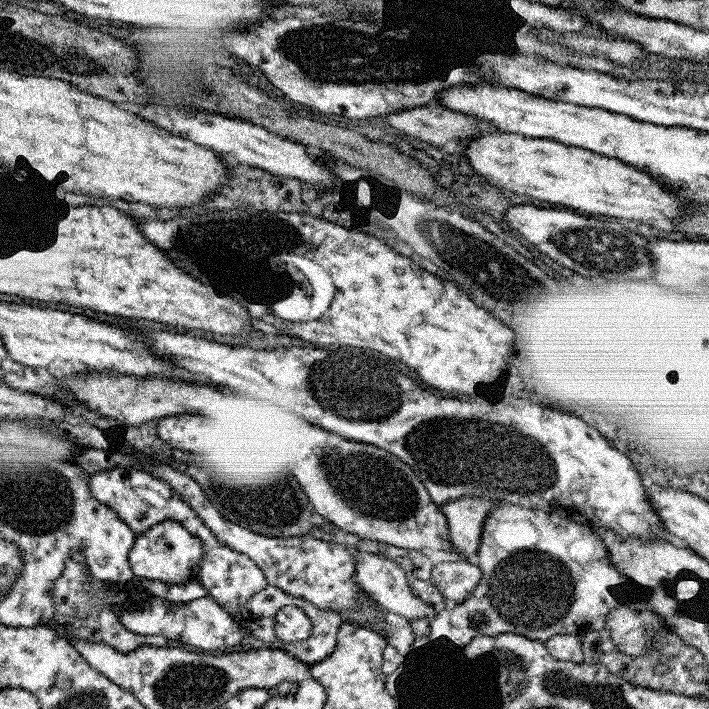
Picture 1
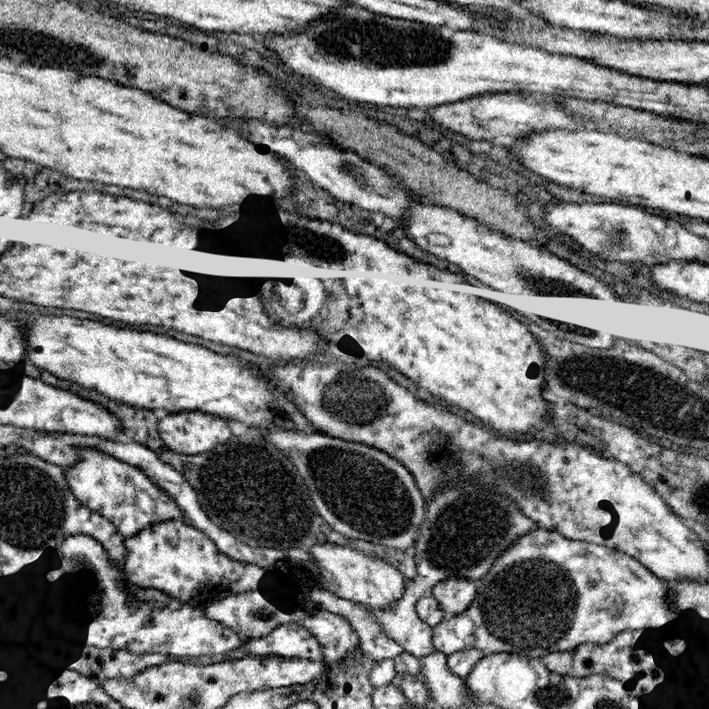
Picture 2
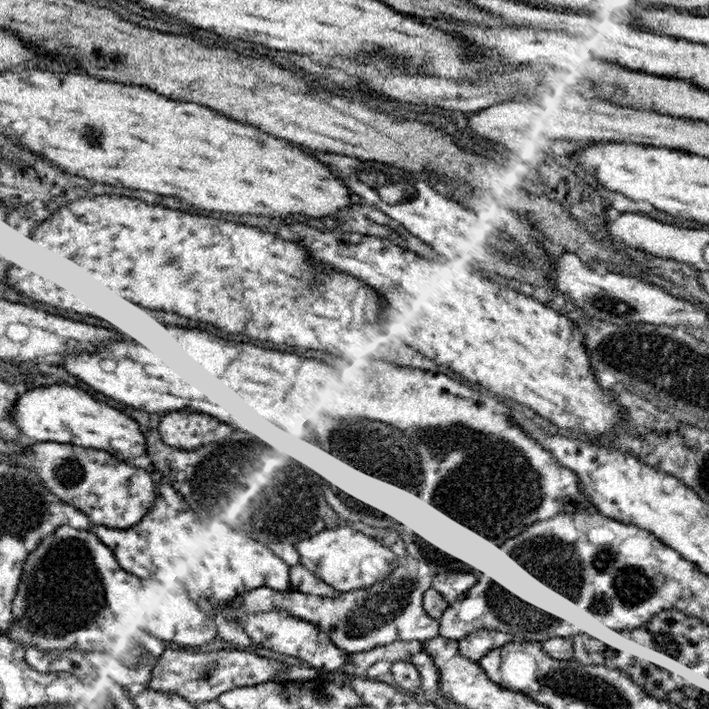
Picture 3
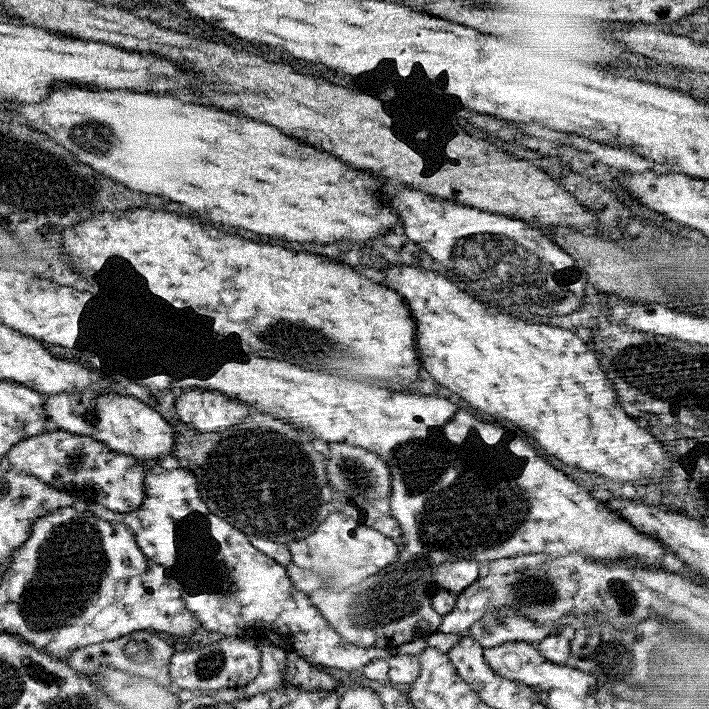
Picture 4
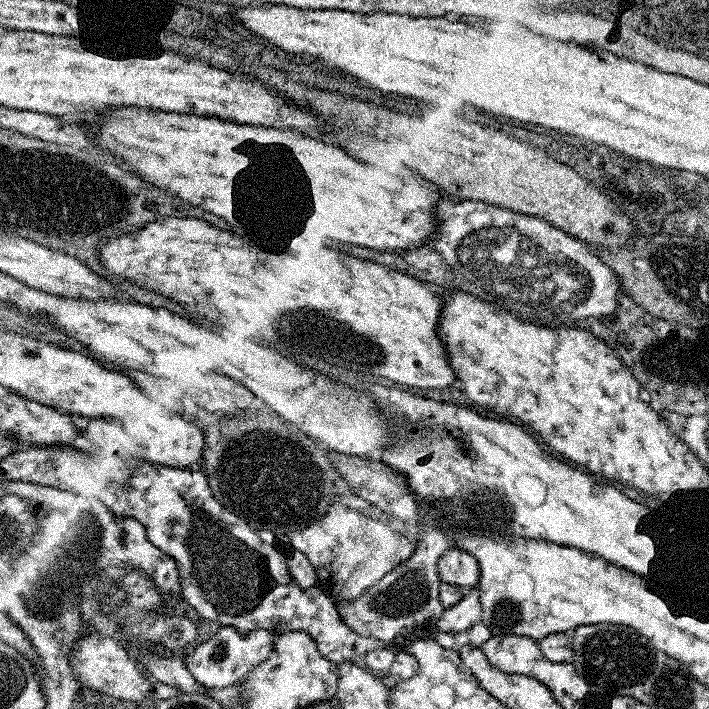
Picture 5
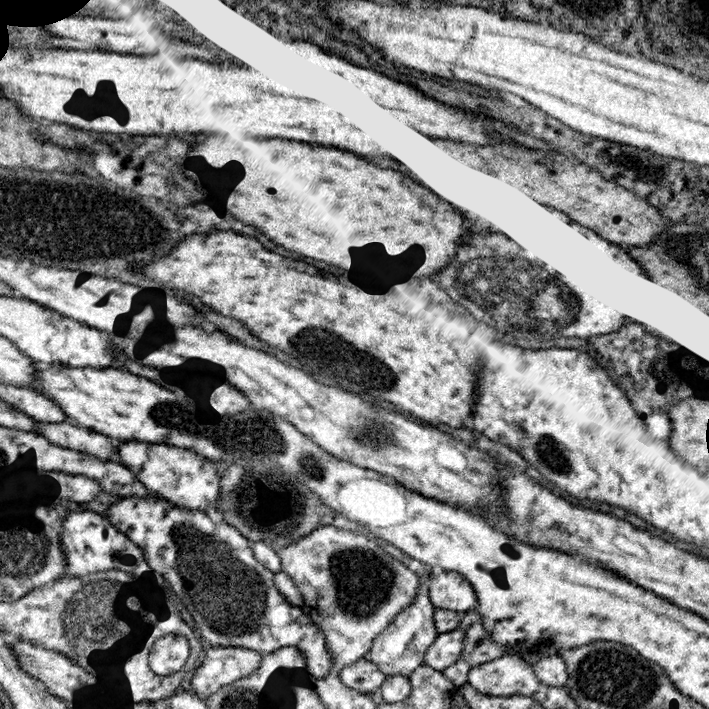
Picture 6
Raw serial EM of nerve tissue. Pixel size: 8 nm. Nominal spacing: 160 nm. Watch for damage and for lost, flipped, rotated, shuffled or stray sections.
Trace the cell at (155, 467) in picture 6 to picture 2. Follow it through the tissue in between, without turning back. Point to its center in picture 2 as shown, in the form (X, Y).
(28, 403)

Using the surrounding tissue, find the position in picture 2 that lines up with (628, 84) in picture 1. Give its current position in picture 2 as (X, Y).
(631, 67)

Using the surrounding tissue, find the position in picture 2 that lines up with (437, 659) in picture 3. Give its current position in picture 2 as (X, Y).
(436, 669)

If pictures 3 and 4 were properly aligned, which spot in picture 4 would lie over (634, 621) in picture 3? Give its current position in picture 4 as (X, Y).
(626, 632)

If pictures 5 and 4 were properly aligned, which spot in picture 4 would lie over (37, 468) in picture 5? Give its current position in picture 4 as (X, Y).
(41, 463)

